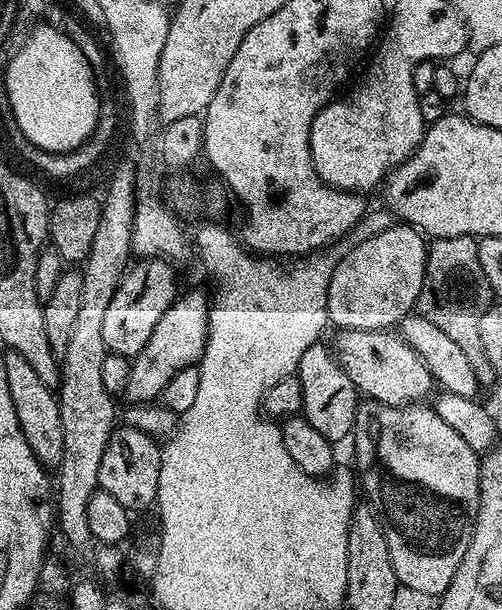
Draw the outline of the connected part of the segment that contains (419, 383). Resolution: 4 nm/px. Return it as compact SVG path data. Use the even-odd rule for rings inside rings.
M351 329L338 330L331 342L331 350L337 357L337 364L351 377L358 392L366 400L375 403L387 403L392 407L408 407L420 404L429 394L435 391L435 380L432 373L423 365L423 357L401 339L400 334L392 330L364 331Z

